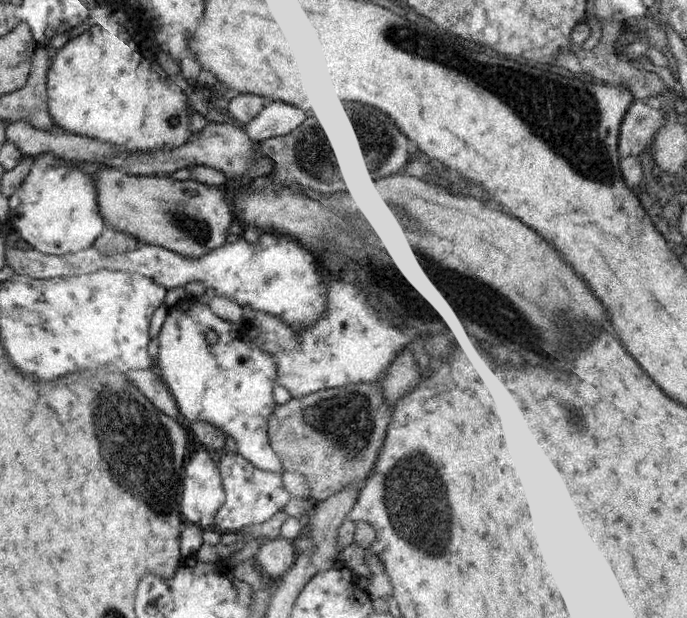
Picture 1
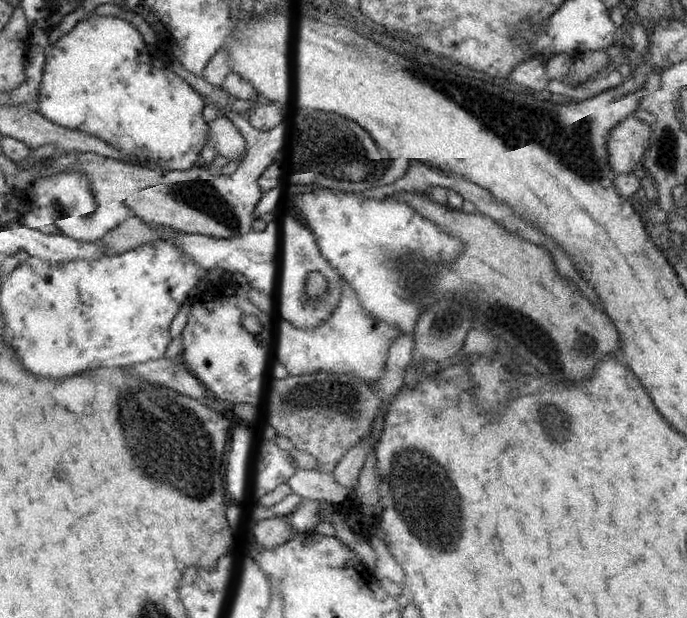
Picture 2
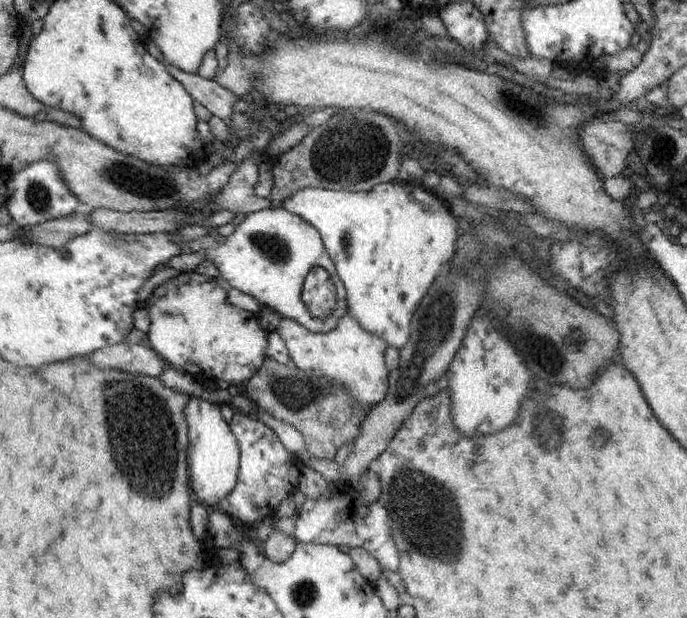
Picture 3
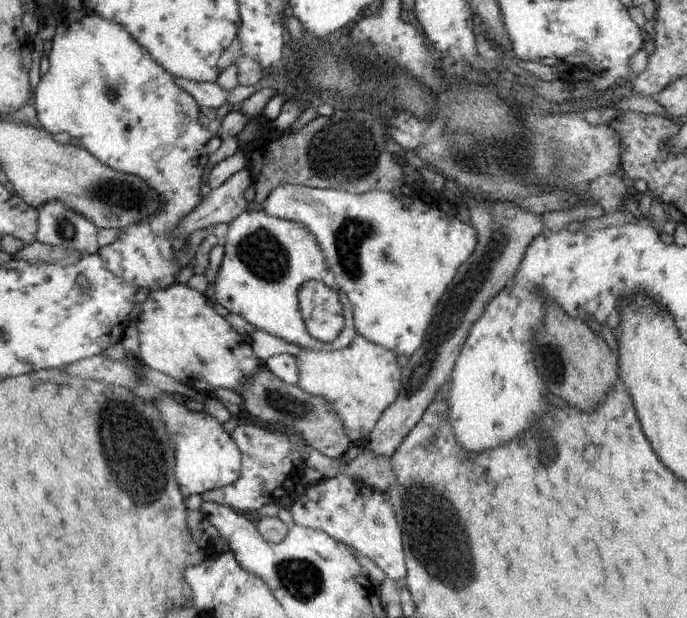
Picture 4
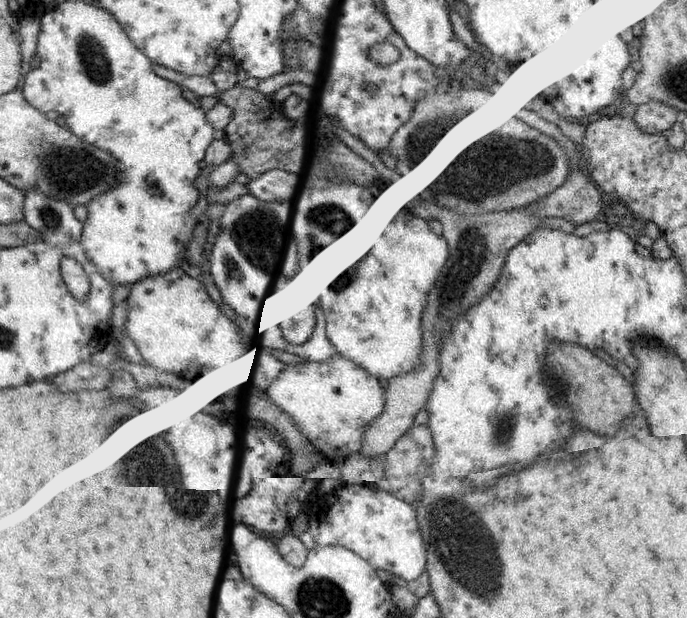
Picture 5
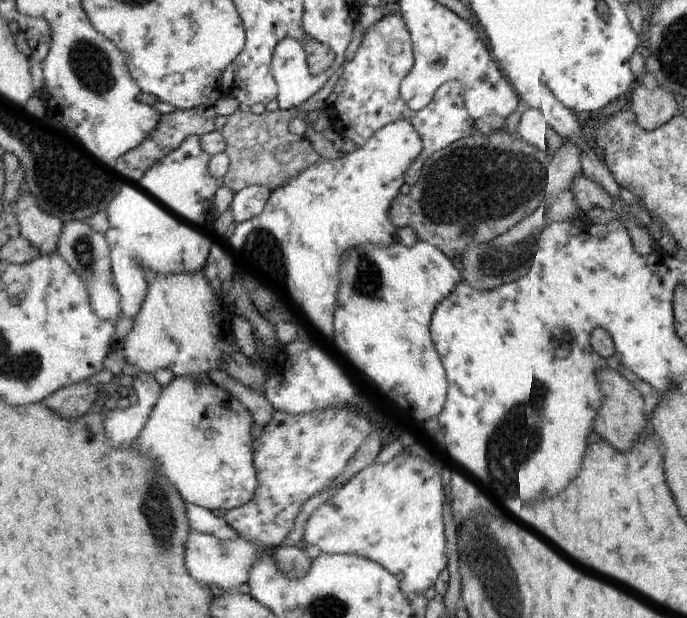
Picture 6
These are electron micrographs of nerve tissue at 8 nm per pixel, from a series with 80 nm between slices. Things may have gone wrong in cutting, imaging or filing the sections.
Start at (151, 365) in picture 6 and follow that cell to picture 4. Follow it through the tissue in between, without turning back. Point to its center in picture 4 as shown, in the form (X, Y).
(185, 338)

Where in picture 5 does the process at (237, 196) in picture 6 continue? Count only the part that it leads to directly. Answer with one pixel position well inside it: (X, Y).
(371, 265)

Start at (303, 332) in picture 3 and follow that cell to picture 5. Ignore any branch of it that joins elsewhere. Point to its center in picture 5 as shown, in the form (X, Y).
(331, 402)

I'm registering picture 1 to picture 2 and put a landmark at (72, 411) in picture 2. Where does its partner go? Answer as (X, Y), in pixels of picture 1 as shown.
(57, 422)

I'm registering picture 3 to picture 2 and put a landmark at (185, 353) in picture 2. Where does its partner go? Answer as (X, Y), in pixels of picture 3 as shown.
(154, 334)

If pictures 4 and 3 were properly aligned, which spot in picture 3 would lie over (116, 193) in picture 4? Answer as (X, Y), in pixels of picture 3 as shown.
(99, 169)

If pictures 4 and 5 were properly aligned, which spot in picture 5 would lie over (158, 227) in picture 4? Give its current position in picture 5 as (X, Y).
(145, 205)

